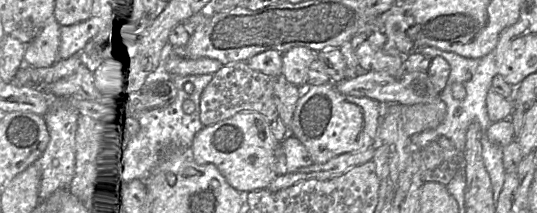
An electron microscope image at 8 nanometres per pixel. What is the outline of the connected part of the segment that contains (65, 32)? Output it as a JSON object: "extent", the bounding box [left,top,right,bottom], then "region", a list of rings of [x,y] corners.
{"extent":[59,17,101,60],"region":[[[92,17],[79,24],[60,26],[59,60],[65,60],[80,53],[86,44],[101,31],[99,19]]]}

